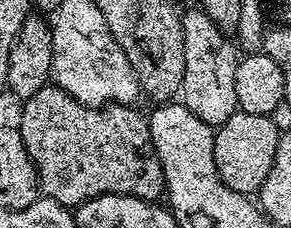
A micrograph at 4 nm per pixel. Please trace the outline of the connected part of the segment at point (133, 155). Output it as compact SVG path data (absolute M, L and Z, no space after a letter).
M47 85L32 93L32 97L25 99L21 107L22 116L16 120L16 126L22 134L24 149L28 149L28 157L32 157L38 186L45 198L71 209L101 195L131 195L151 201L163 198L165 175L149 133L150 121L145 114L142 116L137 111L137 106L112 103L105 107L90 107L72 98L57 85Z

